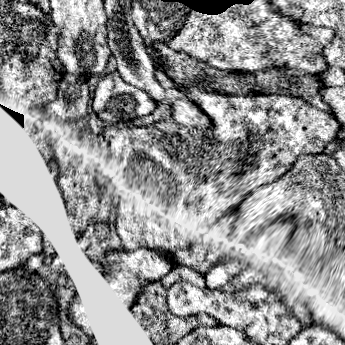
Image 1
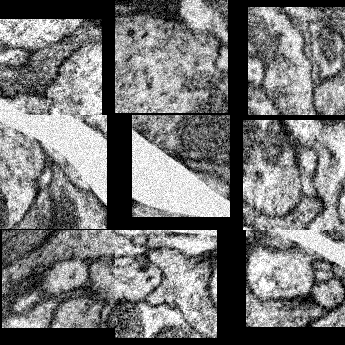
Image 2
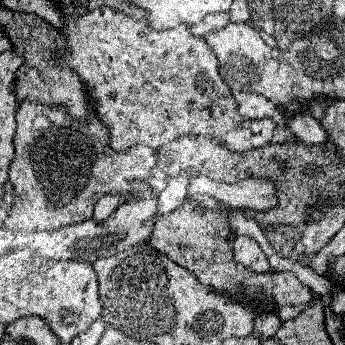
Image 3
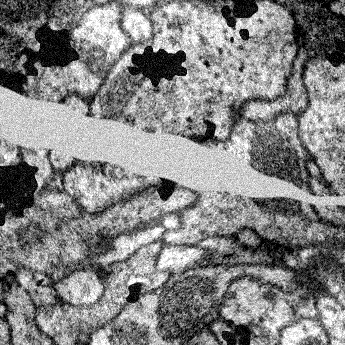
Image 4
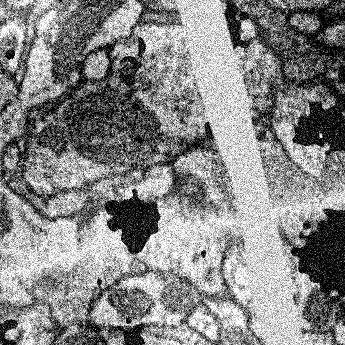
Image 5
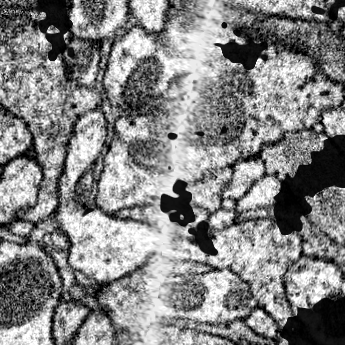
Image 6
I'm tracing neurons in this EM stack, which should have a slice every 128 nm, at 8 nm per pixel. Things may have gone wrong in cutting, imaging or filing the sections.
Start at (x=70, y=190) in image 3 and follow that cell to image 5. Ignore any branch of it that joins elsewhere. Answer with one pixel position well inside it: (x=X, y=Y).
(x=186, y=209)

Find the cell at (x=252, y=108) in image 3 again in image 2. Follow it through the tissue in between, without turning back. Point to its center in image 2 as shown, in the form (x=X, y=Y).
(x=306, y=159)

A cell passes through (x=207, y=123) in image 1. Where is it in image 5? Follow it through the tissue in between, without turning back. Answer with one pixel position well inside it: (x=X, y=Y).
(x=97, y=66)

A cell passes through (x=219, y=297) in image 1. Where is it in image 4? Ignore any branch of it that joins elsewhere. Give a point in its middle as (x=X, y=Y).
(x=183, y=258)

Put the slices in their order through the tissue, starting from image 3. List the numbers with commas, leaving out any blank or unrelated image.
3, 4, 2, 5, 6, 1

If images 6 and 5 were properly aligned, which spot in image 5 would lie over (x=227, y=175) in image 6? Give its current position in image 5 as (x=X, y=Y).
(x=142, y=184)

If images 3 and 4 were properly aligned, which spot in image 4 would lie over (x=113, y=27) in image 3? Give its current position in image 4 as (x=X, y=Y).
(x=208, y=17)

